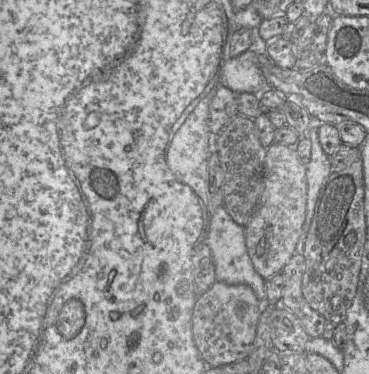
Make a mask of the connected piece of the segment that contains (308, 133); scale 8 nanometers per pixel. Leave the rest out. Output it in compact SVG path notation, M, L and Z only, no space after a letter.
M311 117L310 126L301 136L308 137L311 141L311 159L306 165L306 217L302 233L295 248L295 254L297 255L301 255L303 245L305 245L319 192L332 172L329 156L324 152L318 137L318 128L324 123L325 122L320 121L318 118Z

